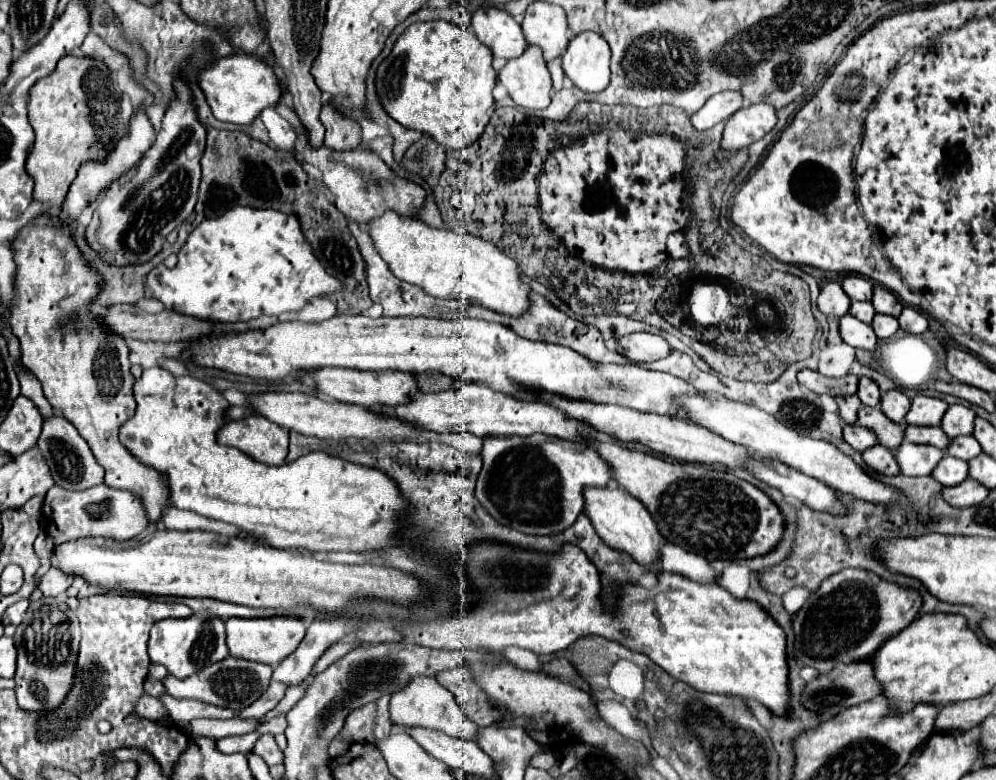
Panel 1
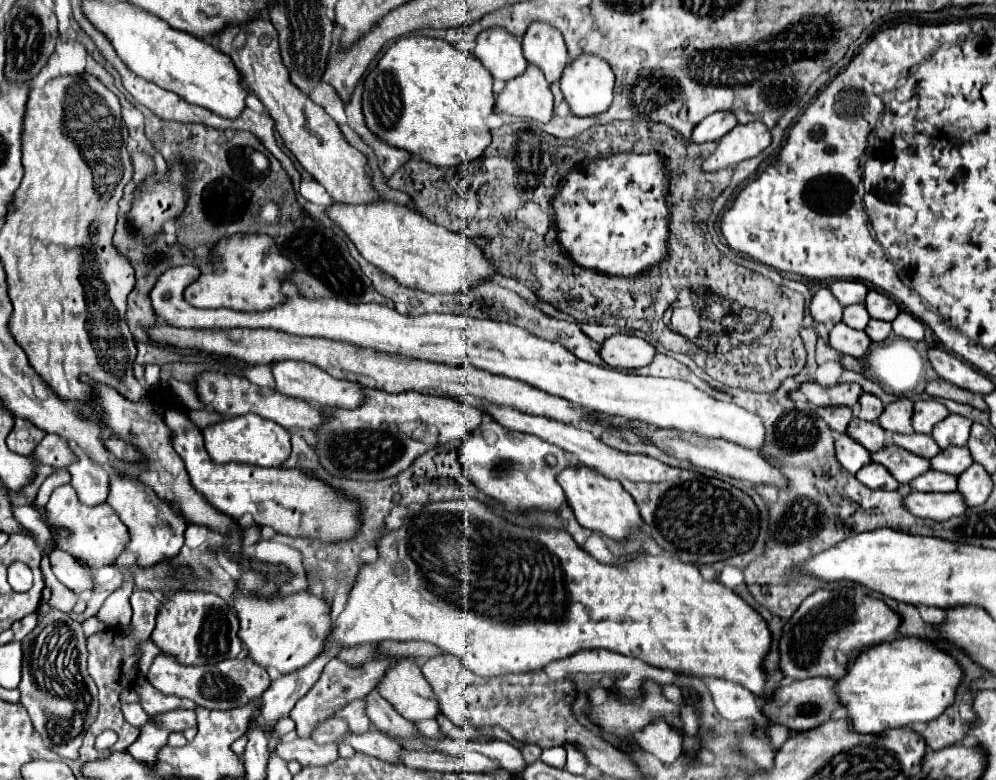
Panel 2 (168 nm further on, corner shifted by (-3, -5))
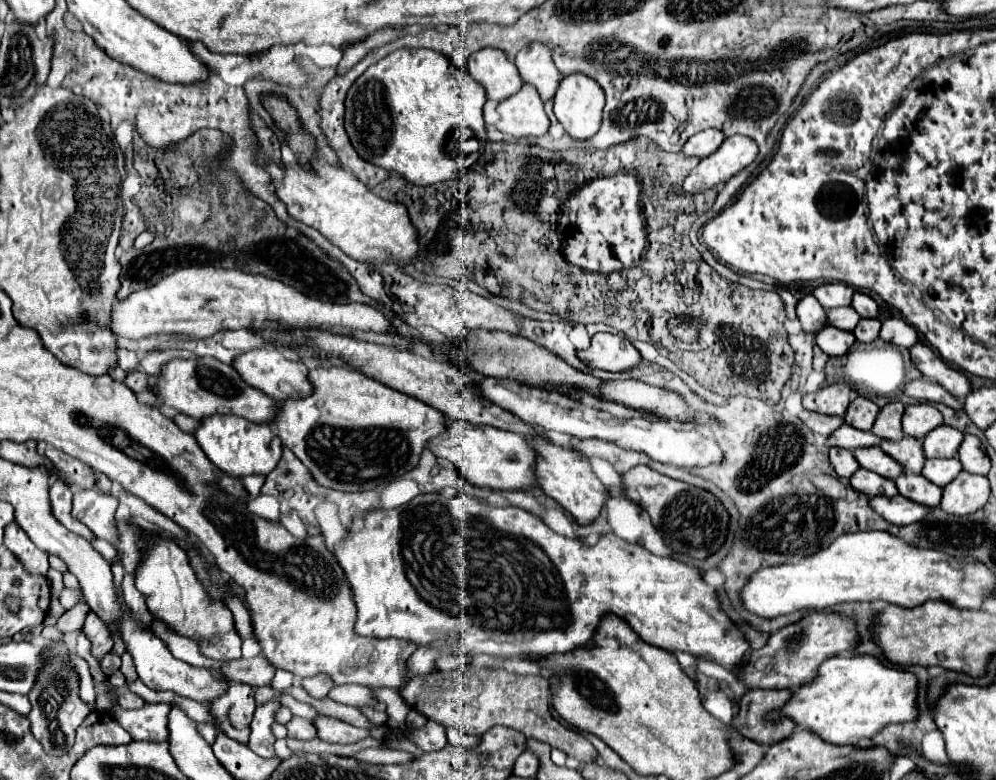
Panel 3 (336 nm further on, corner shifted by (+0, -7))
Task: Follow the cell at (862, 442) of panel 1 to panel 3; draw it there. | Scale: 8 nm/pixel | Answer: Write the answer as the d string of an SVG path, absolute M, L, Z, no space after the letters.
M831 447L829 459L839 477L851 477L859 469L859 463L853 459L853 451L849 451L849 449Z

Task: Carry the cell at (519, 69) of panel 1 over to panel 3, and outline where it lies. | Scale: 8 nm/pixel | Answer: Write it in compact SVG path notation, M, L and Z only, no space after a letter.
M523 83L515 95L503 99L497 105L497 113L501 117L497 129L513 135L515 139L529 135L541 137L549 129L549 119L543 111L543 99L537 95L537 89L529 87L527 83Z

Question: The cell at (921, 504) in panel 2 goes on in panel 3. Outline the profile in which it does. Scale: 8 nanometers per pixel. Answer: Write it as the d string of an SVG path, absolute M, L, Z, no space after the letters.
M895 495L895 497L873 497L871 499L871 507L889 523L893 525L909 525L909 523L917 523L921 519L925 519L925 515L929 515L929 511L925 505L913 503L911 499L905 499L903 495Z

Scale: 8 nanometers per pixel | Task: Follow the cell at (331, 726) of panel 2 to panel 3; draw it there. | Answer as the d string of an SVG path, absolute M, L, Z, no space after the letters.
M293 717L287 725L287 737L295 737L295 739L305 739L305 741L309 741L309 739L315 739L317 737L317 727L313 727L313 723L311 721L307 721L307 719L301 719L301 717Z

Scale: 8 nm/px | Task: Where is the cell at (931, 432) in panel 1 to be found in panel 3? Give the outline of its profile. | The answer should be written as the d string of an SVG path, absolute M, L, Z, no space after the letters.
M905 435L899 441L883 439L879 443L879 447L887 455L891 455L895 461L899 461L905 467L905 471L919 473L921 467L925 465L925 453L923 453L923 441L921 439L913 439L909 435Z

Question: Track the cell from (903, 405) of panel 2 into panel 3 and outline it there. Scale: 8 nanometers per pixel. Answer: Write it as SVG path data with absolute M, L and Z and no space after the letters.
M893 401L893 403L887 403L875 423L873 423L873 433L879 435L881 439L891 439L891 441L897 441L897 439L903 439L903 427L901 427L901 415L903 415L903 409L905 405L899 403L899 401Z

